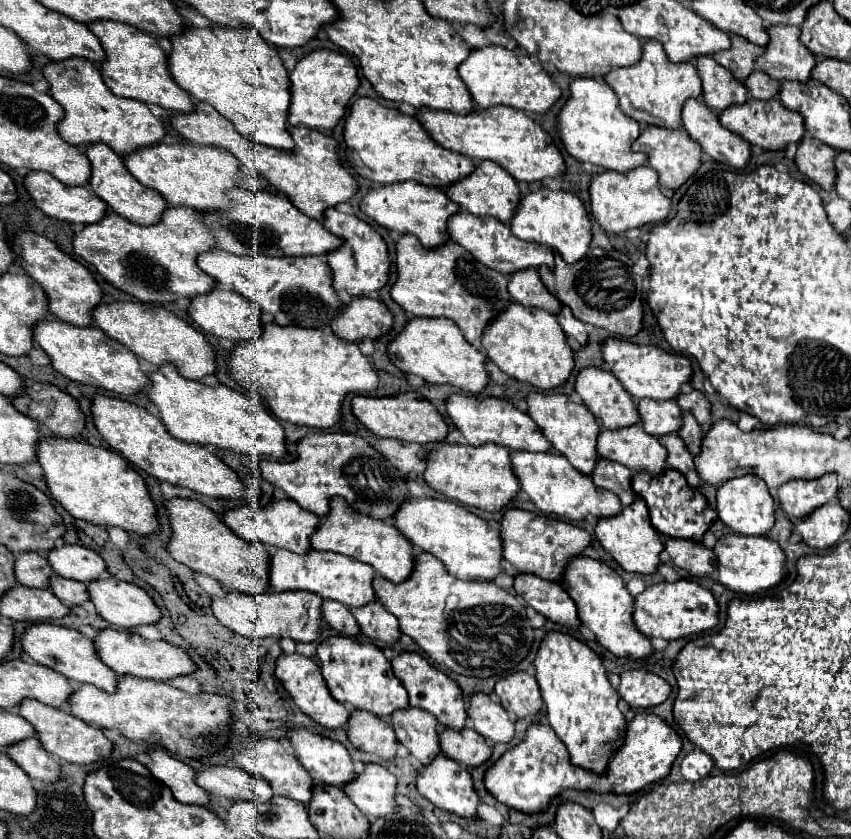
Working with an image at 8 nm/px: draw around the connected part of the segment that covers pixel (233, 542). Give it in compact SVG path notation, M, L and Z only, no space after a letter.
M173 498L167 500L165 506L169 510L171 528L173 528L173 536L167 550L177 562L189 566L195 572L215 578L227 590L259 596L271 588L269 586L271 554L265 546L261 546L259 542L249 542L239 538L219 520L219 516L211 508L207 508L197 500Z

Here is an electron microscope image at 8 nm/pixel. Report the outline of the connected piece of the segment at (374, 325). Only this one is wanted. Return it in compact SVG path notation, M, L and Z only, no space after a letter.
M355 298L343 308L343 316L331 322L333 332L347 342L361 342L363 338L377 340L393 328L393 314L381 300Z

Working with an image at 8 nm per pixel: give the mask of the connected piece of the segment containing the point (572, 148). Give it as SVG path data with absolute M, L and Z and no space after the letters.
M575 78L571 82L571 98L559 112L559 126L565 150L581 162L615 172L629 172L647 164L647 154L635 152L631 148L639 138L641 128L635 120L619 110L617 94L607 84L601 84L593 78Z

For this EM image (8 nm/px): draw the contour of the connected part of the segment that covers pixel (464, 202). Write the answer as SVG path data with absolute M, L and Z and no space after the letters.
M489 160L481 162L473 174L455 182L455 186L451 184L447 188L447 196L451 200L455 200L459 206L463 206L463 210L467 210L475 216L493 216L501 222L509 222L521 202L521 192L517 188L515 178L511 178L509 172L503 170L499 164L489 162Z

